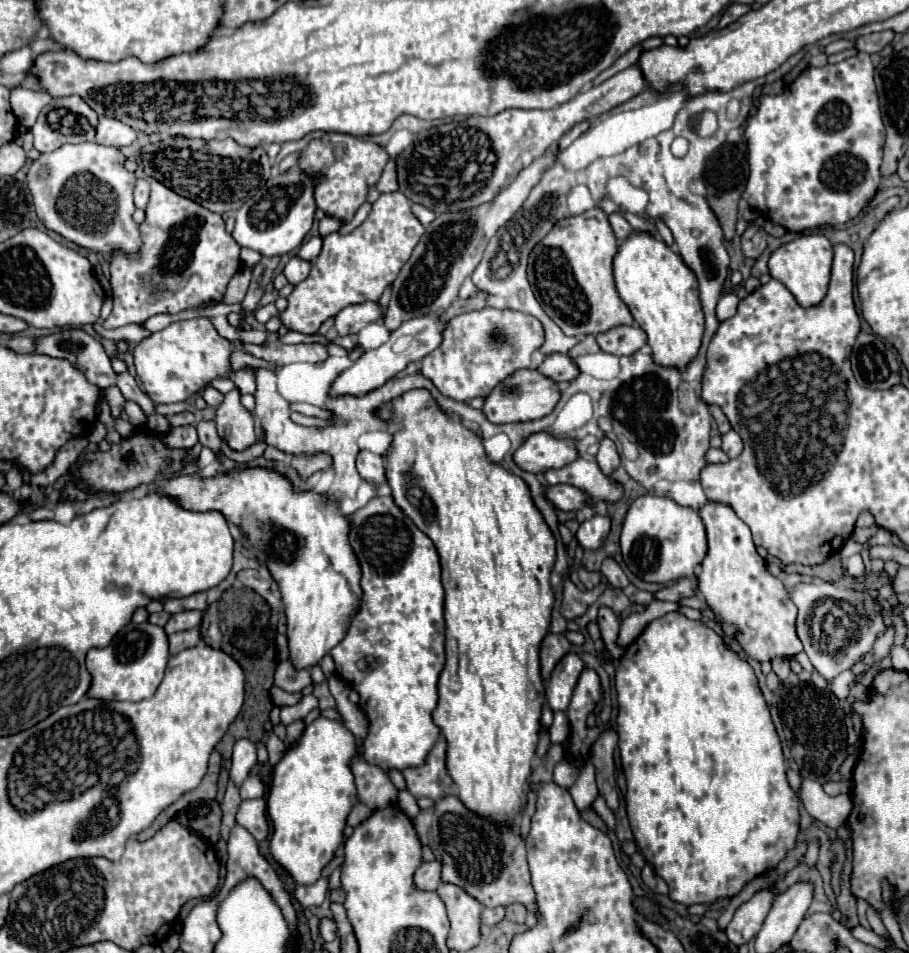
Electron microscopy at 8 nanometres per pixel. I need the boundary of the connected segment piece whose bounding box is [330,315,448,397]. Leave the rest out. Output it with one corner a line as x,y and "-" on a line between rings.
422,315
416,319
408,319
404,321
396,331
392,331
390,339
374,349
374,351
364,351
350,369
342,371
336,381
330,387
332,395
366,395
368,391
374,391
378,387
382,387
388,379
392,379
396,373
404,371
408,367
408,363
418,363
420,359
424,359
428,353
432,353
436,347
440,347
442,343
442,333
446,329
446,321
442,319
442,315

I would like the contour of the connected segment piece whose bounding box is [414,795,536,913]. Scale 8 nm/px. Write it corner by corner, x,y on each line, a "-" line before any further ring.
450,795
450,797
436,801
434,807
424,809
414,819
414,827
418,831
420,841
424,845
430,845
436,859
442,863
442,883
458,885
460,889
464,889
468,895
472,895
484,907
522,903
528,907
530,913
536,913
536,901
534,901
534,889
530,883
530,873
528,873
528,863
526,863
524,839
522,839
520,831
516,829
514,821
496,823
492,819
484,819
478,813
470,811
458,797

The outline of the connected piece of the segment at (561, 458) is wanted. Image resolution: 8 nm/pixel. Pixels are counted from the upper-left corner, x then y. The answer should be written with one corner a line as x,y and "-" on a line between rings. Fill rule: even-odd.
548,433
530,435
514,453
514,461
520,469
530,473
544,473
548,469
560,469
578,459
578,449
572,439
556,439

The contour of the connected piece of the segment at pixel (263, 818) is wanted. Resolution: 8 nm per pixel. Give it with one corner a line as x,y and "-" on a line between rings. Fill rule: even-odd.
264,799
242,801
236,821
238,821
238,825
246,827
254,835
256,841
264,841
270,835
270,821
266,815
266,801

